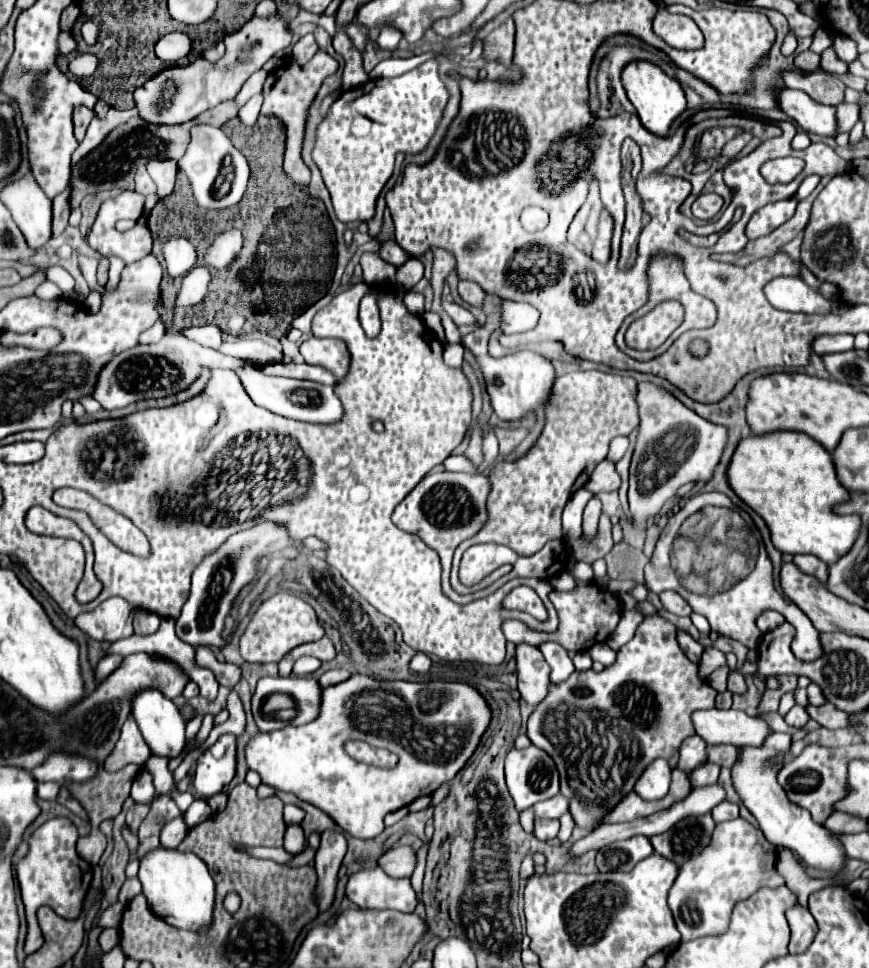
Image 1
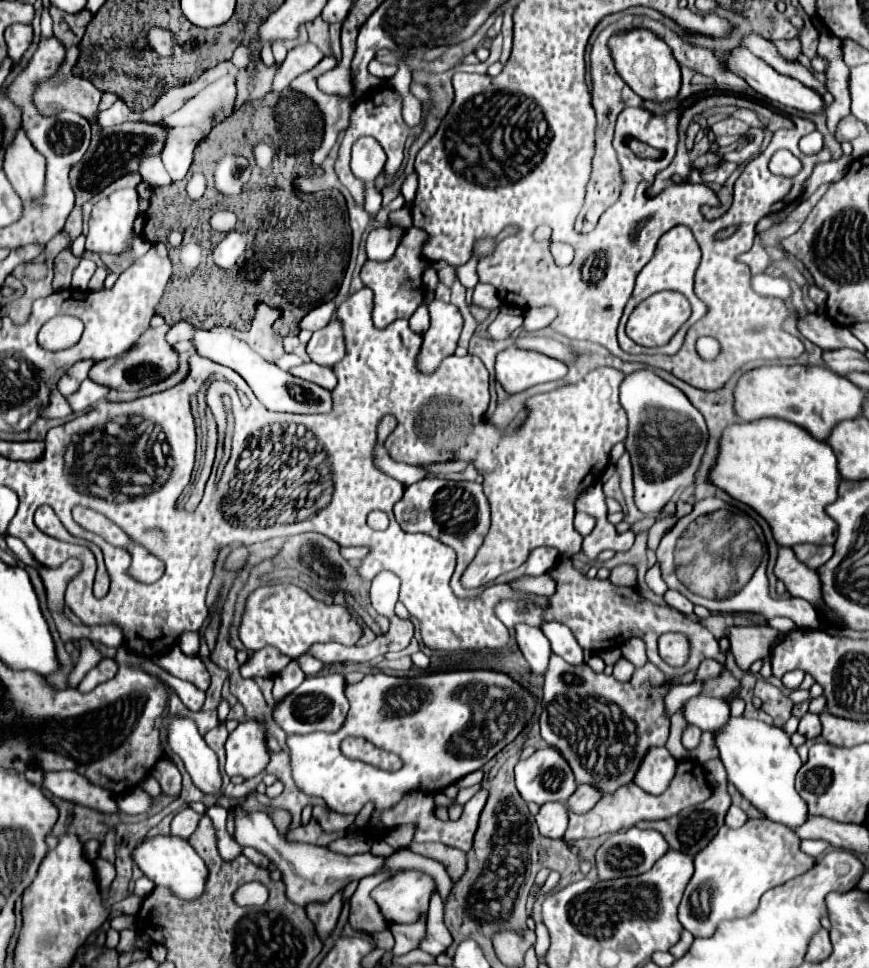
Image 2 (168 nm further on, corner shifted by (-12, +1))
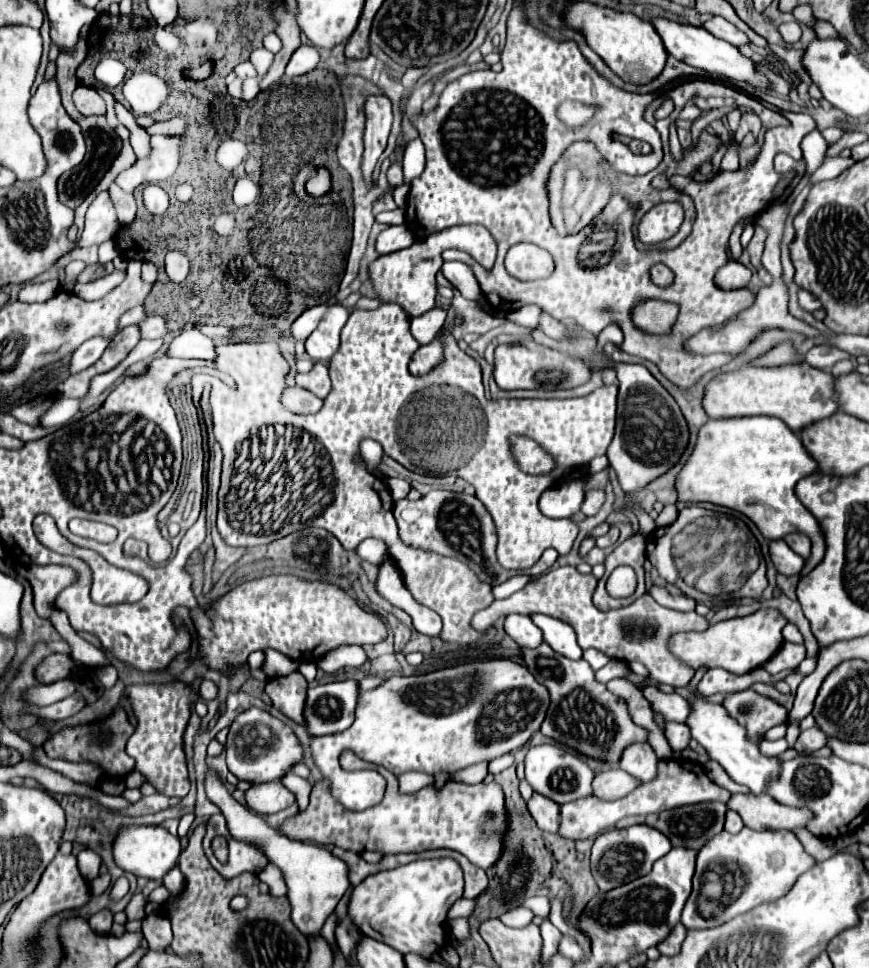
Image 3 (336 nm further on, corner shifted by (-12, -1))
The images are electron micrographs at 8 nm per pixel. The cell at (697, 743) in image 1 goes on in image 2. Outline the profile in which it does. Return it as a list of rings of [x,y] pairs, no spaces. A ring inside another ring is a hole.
[[[687,725],[687,729],[683,731],[683,745],[687,749],[697,749],[699,743],[701,743],[701,729],[695,725]]]

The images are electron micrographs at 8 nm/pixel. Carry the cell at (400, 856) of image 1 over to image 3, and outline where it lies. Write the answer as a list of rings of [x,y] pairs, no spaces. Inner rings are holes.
[[[213,771],[207,773],[205,789],[207,789],[207,797],[215,805],[219,805],[221,813],[225,815],[227,827],[229,827],[231,835],[235,839],[249,841],[249,843],[255,843],[257,847],[261,847],[265,851],[265,855],[269,857],[269,861],[283,871],[285,883],[287,883],[287,889],[289,889],[287,897],[289,897],[291,907],[293,907],[291,919],[293,919],[295,927],[299,927],[299,931],[303,931],[307,937],[321,935],[323,923],[327,921],[327,917],[333,913],[335,905],[339,903],[339,899],[349,889],[347,865],[341,859],[337,859],[335,855],[331,855],[331,851],[327,851],[327,849],[323,849],[319,845],[301,843],[301,841],[289,841],[287,837],[279,835],[263,819],[259,819],[257,815],[253,815],[245,805],[237,803],[231,797],[231,793],[225,789],[225,785],[217,777],[217,773],[213,773]]]

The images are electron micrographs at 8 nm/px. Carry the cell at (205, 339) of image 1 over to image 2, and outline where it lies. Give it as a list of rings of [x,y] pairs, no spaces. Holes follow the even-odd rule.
[[[177,323],[171,327],[171,331],[167,333],[167,341],[173,345],[173,343],[179,343],[179,341],[187,341],[187,339],[193,339],[193,331],[195,327],[191,323]]]

